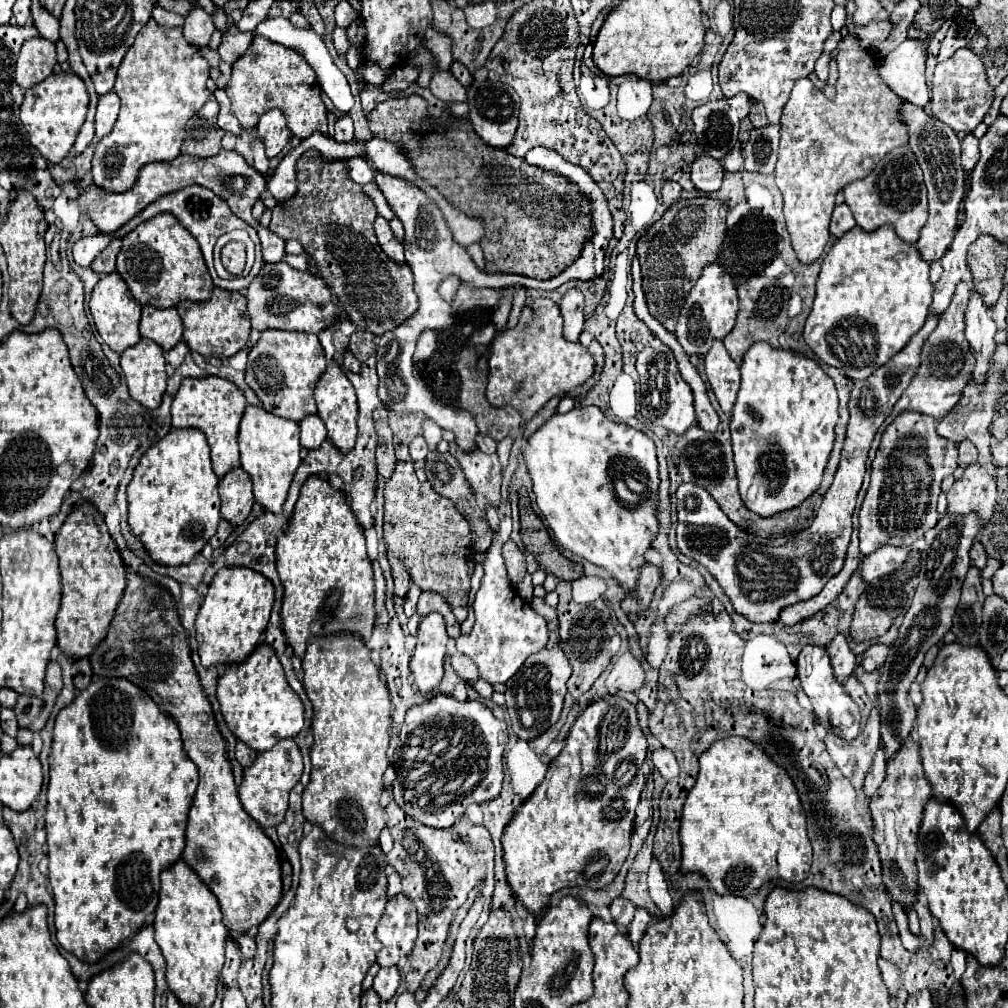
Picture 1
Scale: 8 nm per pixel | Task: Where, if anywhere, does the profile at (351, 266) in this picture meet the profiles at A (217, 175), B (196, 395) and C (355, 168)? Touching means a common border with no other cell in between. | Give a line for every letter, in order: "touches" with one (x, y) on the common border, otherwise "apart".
A: touches (275, 233)
B: apart
C: touches (348, 176)

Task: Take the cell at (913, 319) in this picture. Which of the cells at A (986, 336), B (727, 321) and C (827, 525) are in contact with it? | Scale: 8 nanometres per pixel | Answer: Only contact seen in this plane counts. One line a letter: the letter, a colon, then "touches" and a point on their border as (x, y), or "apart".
A: apart
B: apart
C: touches (894, 354)

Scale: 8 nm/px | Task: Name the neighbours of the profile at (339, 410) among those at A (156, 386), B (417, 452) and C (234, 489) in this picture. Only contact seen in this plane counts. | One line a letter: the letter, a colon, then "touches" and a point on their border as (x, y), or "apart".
A: apart
B: apart
C: apart

